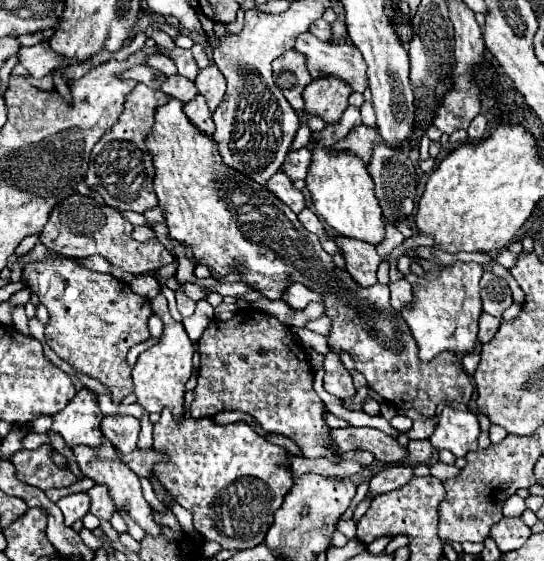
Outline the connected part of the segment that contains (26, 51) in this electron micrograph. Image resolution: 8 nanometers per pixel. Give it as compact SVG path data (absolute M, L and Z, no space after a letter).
M35 44L31 48L19 48L19 62L29 70L29 74L41 80L51 70L69 64L61 54L49 48L49 44Z

